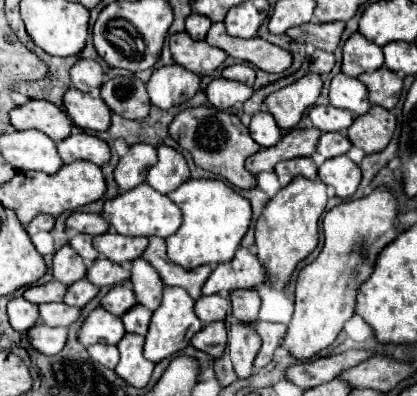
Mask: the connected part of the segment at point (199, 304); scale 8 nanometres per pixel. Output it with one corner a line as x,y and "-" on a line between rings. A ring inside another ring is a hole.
212,294
212,296
200,296
194,302
194,312
196,316
208,324
208,322
216,322
216,320
224,320
226,314
230,310
230,300
220,296
220,294

